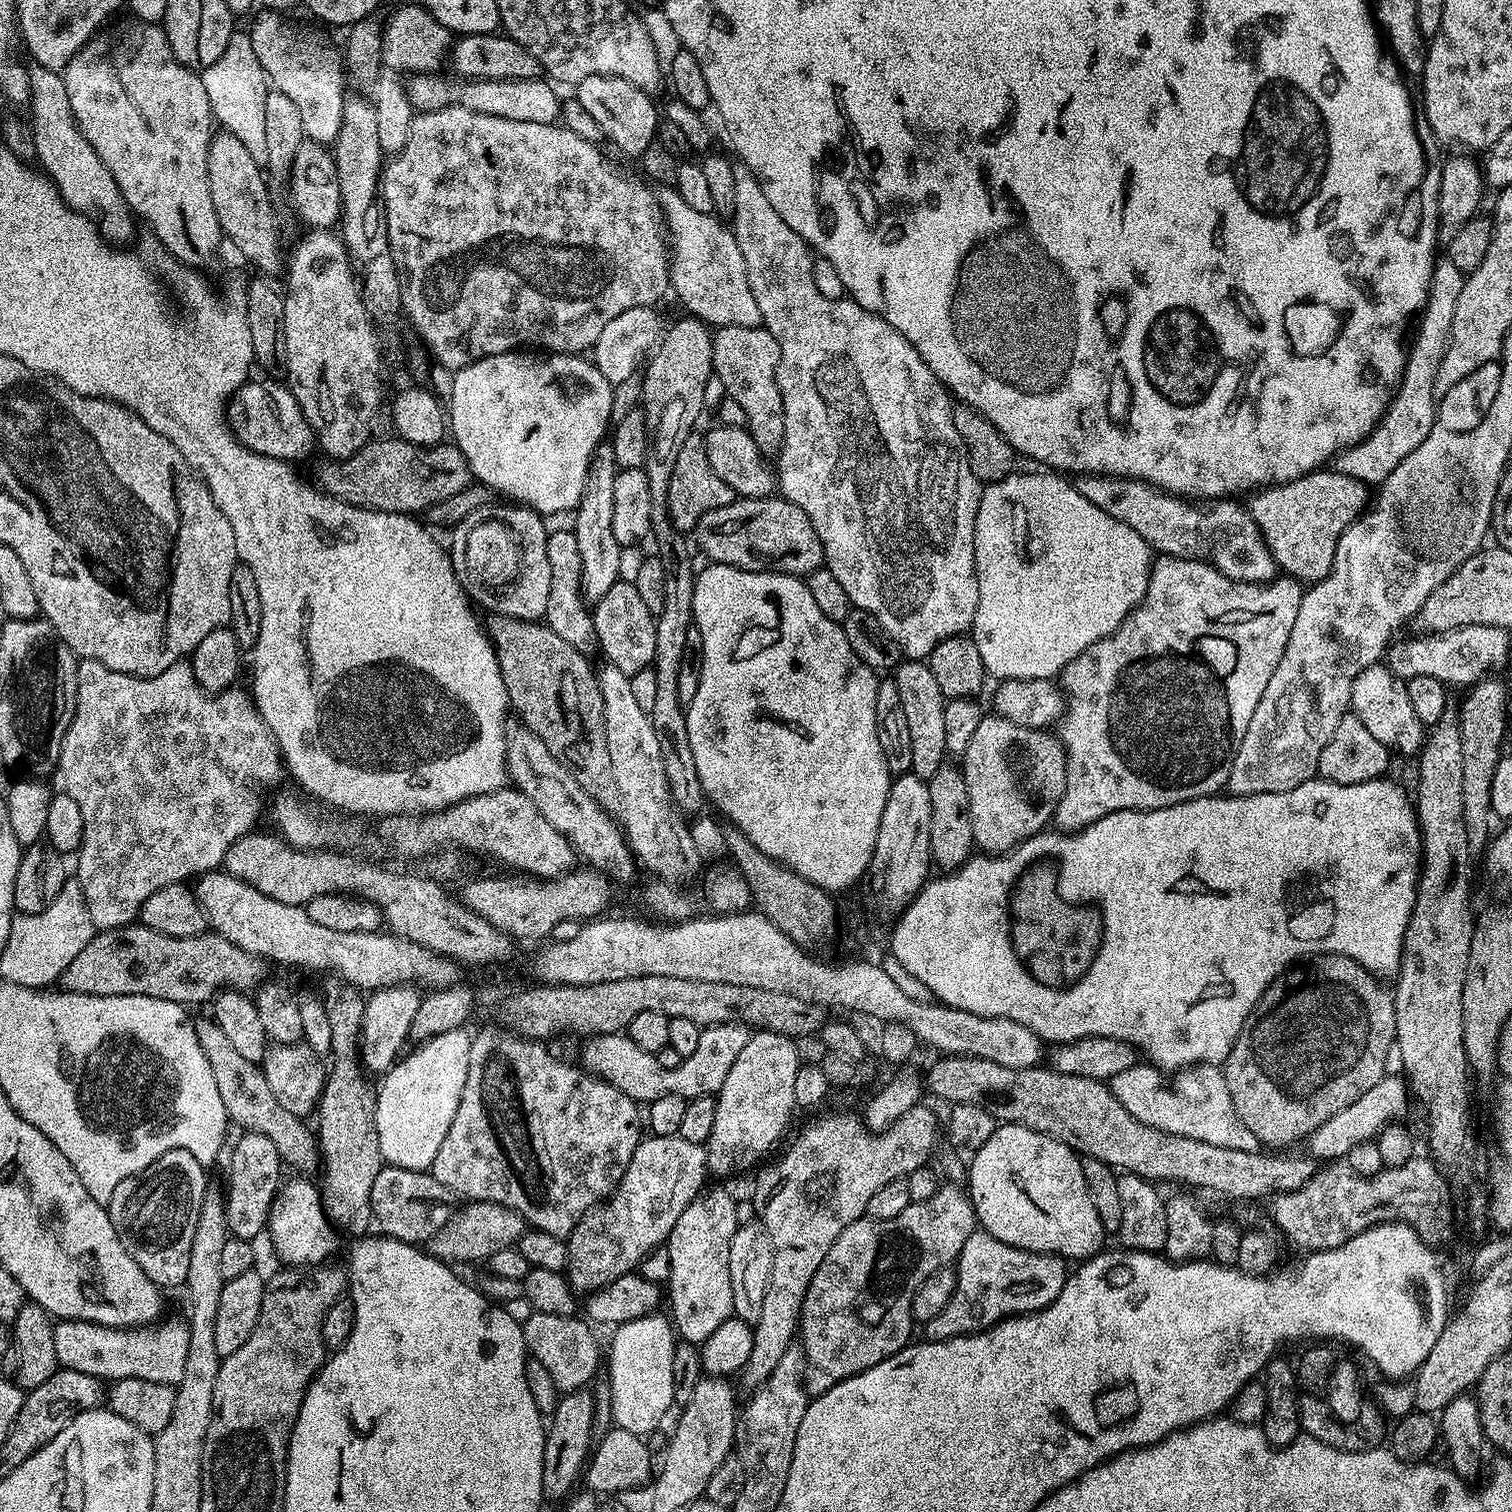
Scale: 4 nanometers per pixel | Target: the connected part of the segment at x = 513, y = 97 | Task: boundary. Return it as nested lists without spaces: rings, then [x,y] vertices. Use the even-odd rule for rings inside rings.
[[[416,74],[407,81],[406,87],[408,97],[412,100],[413,109],[421,112],[433,112],[434,110],[442,110],[459,105],[462,101],[463,107],[474,110],[478,114],[490,114],[498,118],[510,118],[510,122],[542,122],[543,124],[555,124],[561,119],[562,96],[559,96],[553,85],[547,79],[535,80],[481,80],[469,79],[463,88],[460,84],[451,84],[448,80],[443,80],[442,77],[436,76],[440,74]]]

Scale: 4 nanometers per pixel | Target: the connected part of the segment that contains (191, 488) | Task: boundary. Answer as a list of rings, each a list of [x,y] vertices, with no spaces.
[[[183,456],[174,462],[174,494],[178,534],[168,581],[168,604],[172,607],[172,616],[168,616],[165,628],[168,649],[180,658],[188,658],[206,634],[231,625],[230,574],[234,574],[238,557],[234,529],[230,527],[226,514],[218,510],[214,494],[210,494],[200,473],[193,470]]]

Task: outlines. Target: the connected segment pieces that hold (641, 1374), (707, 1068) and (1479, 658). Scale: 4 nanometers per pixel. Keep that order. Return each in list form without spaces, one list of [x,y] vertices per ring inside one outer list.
[[[653,1314],[651,1316],[643,1316],[642,1318],[634,1318],[634,1322],[626,1322],[619,1325],[615,1329],[616,1332],[612,1336],[612,1345],[607,1345],[606,1348],[606,1372],[608,1368],[608,1377],[606,1377],[606,1383],[612,1390],[612,1418],[615,1427],[622,1430],[628,1430],[631,1434],[638,1435],[641,1438],[647,1437],[647,1432],[652,1432],[660,1423],[664,1420],[664,1415],[667,1414],[671,1408],[674,1408],[674,1350],[678,1343],[677,1333],[674,1331],[674,1325],[667,1315],[660,1316],[661,1314]]]
[[[739,1022],[707,1025],[698,1038],[698,1050],[683,1057],[678,1066],[667,1068],[658,1062],[655,1052],[634,1046],[627,1034],[596,1034],[584,1048],[582,1064],[593,1076],[610,1082],[637,1102],[651,1102],[662,1098],[662,1094],[678,1094],[690,1101],[719,1093],[722,1082],[726,1082],[726,1074],[730,1074],[730,1066],[734,1066],[738,1054],[742,1054],[742,1046],[746,1046],[749,1035],[749,1025]]]
[[[1462,626],[1449,632],[1434,632],[1431,634],[1415,634],[1409,640],[1396,638],[1389,643],[1386,653],[1386,666],[1396,677],[1402,681],[1413,680],[1414,678],[1438,678],[1445,686],[1452,684],[1464,684],[1471,686],[1485,676],[1495,673],[1508,660],[1508,636],[1509,629],[1498,626]]]

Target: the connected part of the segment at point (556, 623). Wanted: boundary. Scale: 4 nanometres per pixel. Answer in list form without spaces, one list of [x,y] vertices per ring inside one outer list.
[[[560,528],[549,531],[546,542],[546,558],[550,558],[550,602],[546,602],[546,614],[543,619],[548,628],[558,634],[558,638],[566,638],[570,646],[582,653],[592,654],[597,651],[596,631],[592,621],[592,613],[580,587],[582,582],[581,551],[578,550],[577,539],[572,530]]]

